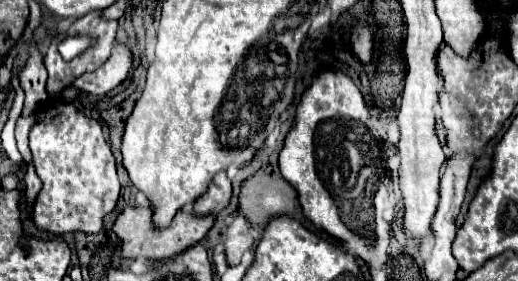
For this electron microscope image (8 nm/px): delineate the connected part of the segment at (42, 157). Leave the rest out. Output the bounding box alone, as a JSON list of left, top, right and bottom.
[30,97,120,237]

